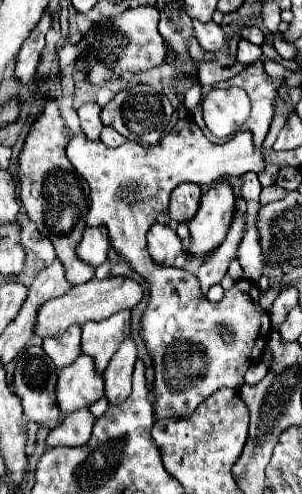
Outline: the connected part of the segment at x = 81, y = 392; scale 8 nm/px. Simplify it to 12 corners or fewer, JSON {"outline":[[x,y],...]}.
{"outline":[[78,356],[58,374],[62,416],[104,396],[104,380],[90,356]]}

